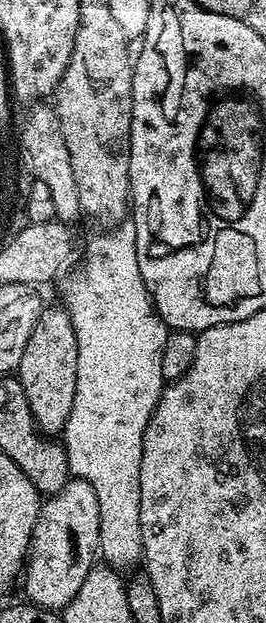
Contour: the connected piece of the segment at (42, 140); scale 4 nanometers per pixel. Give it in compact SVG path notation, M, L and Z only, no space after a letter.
M40 101L30 108L27 119L22 120L22 127L29 133L21 142L21 154L24 166L32 170L32 177L45 181L53 196L55 219L68 225L80 218L81 208L77 197L77 181L73 177L73 165L69 161L69 149L65 149L65 137L61 133L59 118L55 115L54 106Z

